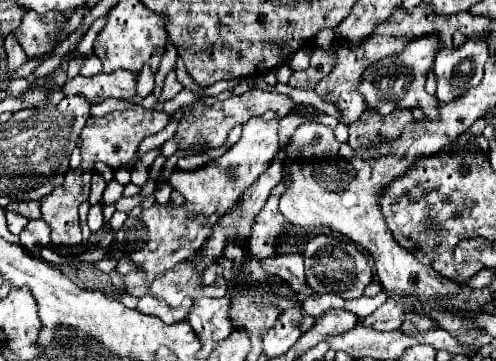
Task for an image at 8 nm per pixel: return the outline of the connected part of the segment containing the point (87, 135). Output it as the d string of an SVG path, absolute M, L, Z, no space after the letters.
M138 104L130 106L128 110L110 112L110 114L102 116L102 118L92 118L82 128L82 132L84 132L84 156L82 156L82 160L88 162L88 164L104 162L108 166L120 168L122 164L128 164L132 160L132 156L136 154L138 144L146 136L152 136L152 134L160 132L168 122L170 122L170 116L166 116L164 112L146 110L146 108L138 106Z

